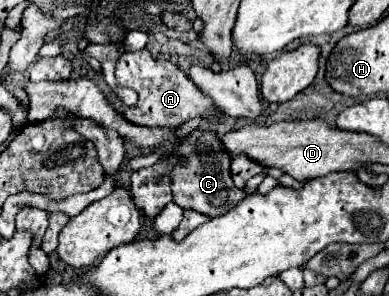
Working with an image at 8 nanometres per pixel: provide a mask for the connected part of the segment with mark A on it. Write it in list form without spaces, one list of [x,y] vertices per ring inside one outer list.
[[[147,48],[137,50],[137,52],[123,52],[117,60],[115,66],[115,80],[119,86],[133,88],[139,94],[139,100],[135,106],[125,106],[119,96],[109,90],[107,102],[131,124],[137,126],[177,126],[185,124],[187,120],[195,116],[205,116],[205,118],[215,118],[221,112],[209,104],[209,98],[201,96],[197,92],[197,86],[191,84],[191,80],[181,72],[173,62],[169,60],[155,60]]]

